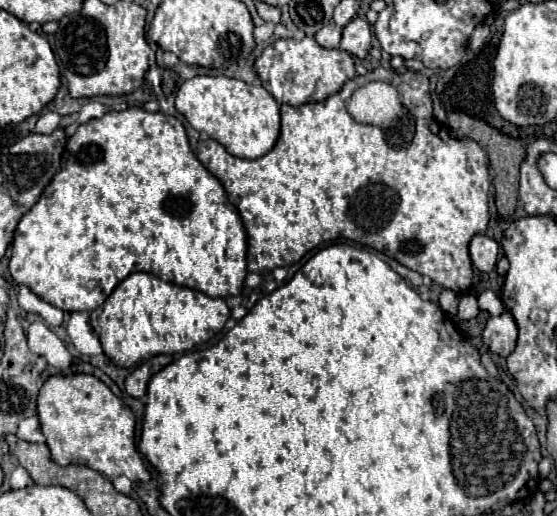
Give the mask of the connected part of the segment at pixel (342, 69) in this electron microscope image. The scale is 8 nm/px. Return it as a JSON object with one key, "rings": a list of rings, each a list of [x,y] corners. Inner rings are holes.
{"rings":[[[281,38],[269,44],[253,64],[265,90],[273,94],[279,104],[301,106],[309,102],[321,102],[327,96],[341,90],[341,86],[355,76],[355,64],[351,54],[343,50],[327,50],[315,42],[315,38]]]}

